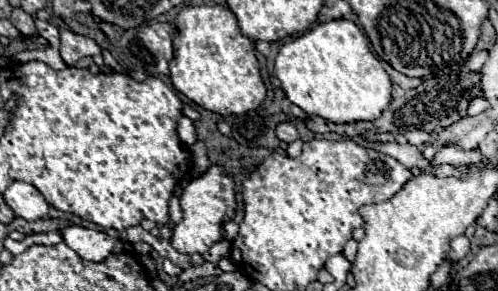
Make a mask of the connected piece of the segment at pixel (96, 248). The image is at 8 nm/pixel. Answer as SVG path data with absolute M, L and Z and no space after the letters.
M70 225L62 231L64 243L74 249L82 259L86 261L94 261L100 263L106 257L110 257L112 253L122 253L126 249L130 249L130 243L108 235L104 231L98 229L86 229L80 225Z

